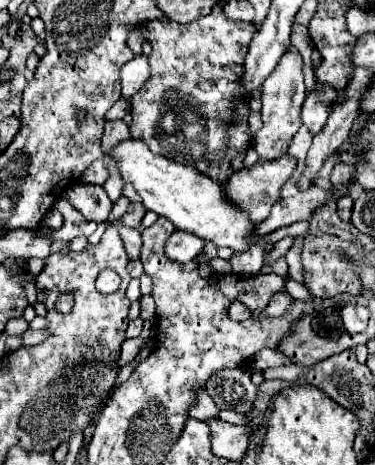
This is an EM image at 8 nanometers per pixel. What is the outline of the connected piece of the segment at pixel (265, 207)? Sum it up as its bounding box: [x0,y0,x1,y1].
[224,155,298,223]

